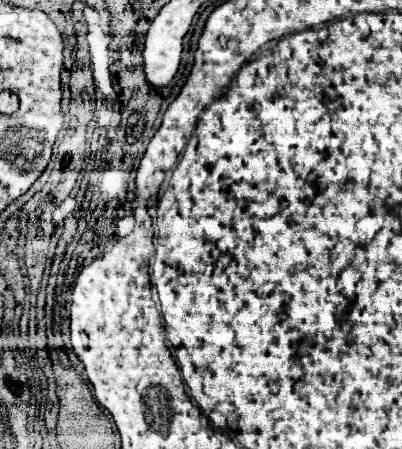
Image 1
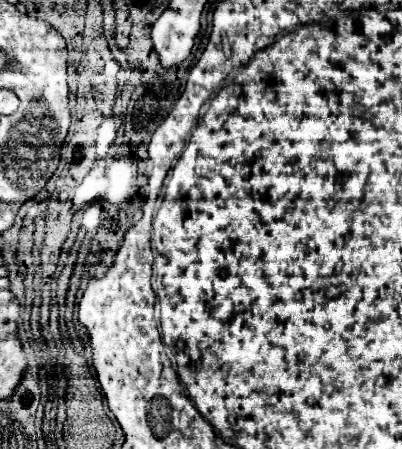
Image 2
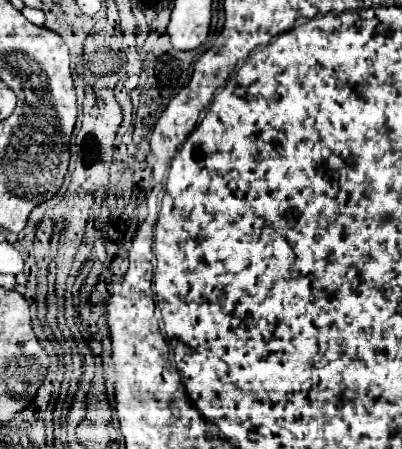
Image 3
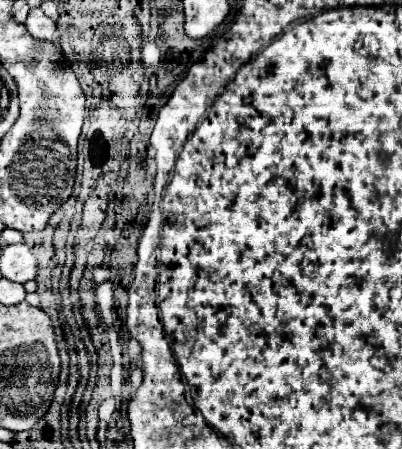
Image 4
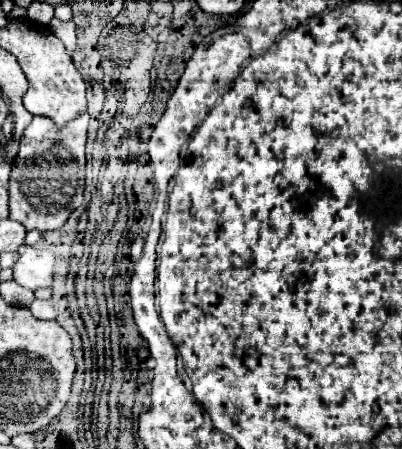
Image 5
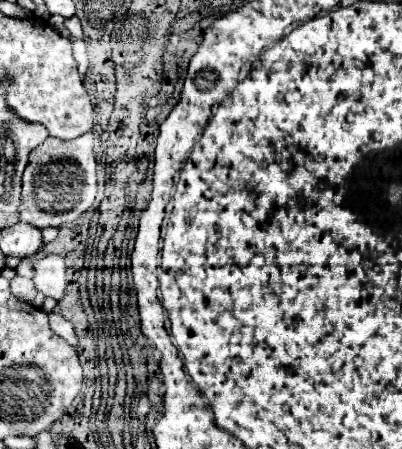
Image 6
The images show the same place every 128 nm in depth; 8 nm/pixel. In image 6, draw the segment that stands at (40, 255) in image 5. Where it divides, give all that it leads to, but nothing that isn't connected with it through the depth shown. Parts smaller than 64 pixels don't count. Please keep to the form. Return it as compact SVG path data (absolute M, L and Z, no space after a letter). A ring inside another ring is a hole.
M46 256L40 260L34 260L36 274L34 284L44 296L50 296L54 300L62 300L66 292L66 264L60 256Z

